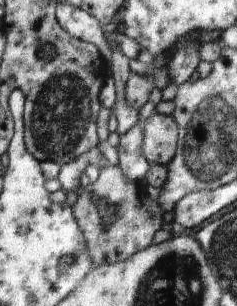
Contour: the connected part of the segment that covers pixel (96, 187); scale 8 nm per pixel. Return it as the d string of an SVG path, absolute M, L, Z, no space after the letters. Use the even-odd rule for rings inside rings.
M103 166L100 168L98 179L84 187L73 205L73 213L84 232L88 254L94 267L101 263L112 263L115 259L123 257L121 253L140 252L151 245L153 235L161 229L161 213L153 217L149 209L141 205L139 191L135 183L131 183L119 166ZM131 243L131 249L129 249ZM121 249L121 253L119 253Z

